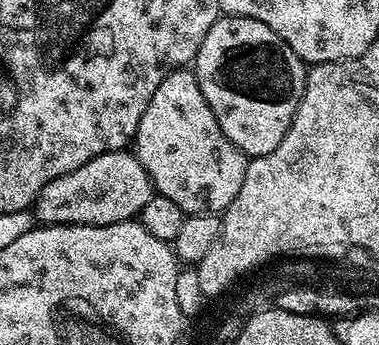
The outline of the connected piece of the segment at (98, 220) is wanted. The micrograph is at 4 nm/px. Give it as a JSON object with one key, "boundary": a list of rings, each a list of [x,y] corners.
{"boundary":[[[132,151],[108,152],[99,154],[99,158],[91,158],[91,162],[79,166],[79,170],[71,170],[71,174],[47,182],[37,196],[35,216],[42,225],[107,226],[140,217],[143,206],[151,202],[153,195],[155,189],[151,178]]]}

